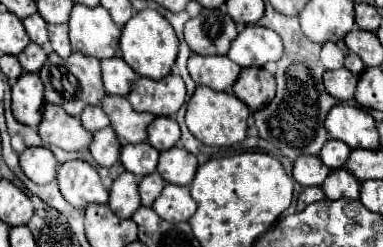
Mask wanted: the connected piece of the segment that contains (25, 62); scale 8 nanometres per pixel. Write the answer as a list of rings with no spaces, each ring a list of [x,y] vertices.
[[[29,43],[27,49],[17,55],[17,59],[19,59],[19,63],[21,63],[21,67],[25,71],[37,73],[47,61],[47,51],[41,45],[37,45],[37,43]]]

